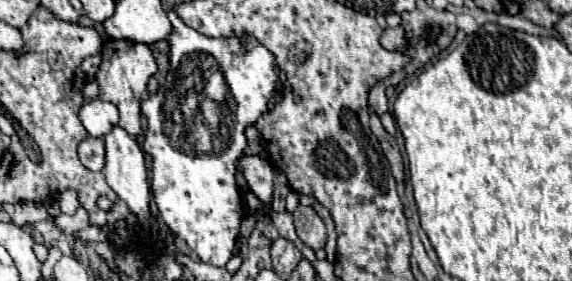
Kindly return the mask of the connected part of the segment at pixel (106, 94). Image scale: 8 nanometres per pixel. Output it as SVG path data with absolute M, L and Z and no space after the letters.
M106 41L102 47L102 65L96 73L96 81L100 85L100 99L110 101L120 111L120 127L138 137L142 133L140 125L140 101L146 95L146 83L156 73L156 61L148 49L148 45L134 41Z

